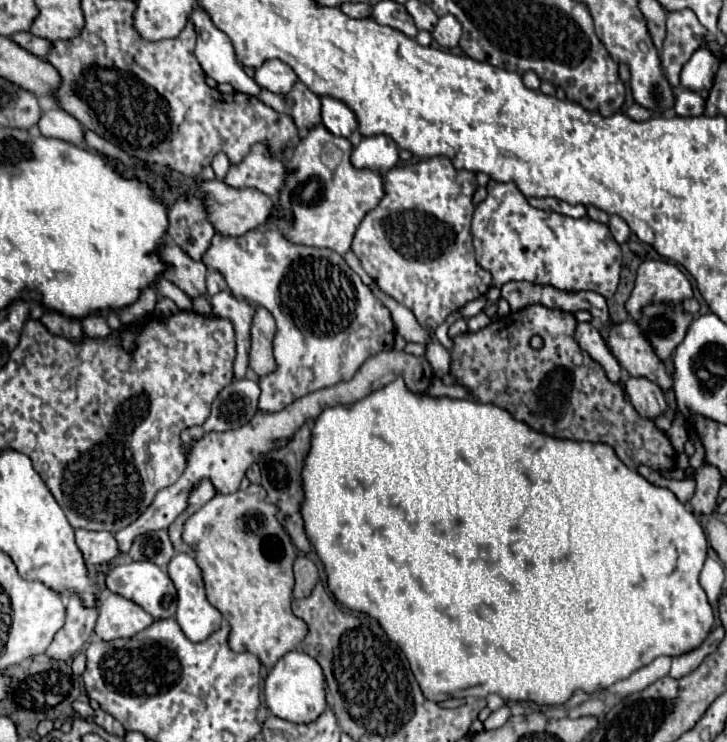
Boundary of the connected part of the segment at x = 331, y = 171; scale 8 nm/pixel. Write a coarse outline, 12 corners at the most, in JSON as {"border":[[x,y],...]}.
{"border":[[312,128],[270,216],[294,244],[344,256],[384,196],[348,138]]}

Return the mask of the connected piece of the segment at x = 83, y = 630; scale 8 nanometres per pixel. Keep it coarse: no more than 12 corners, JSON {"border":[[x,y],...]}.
{"border":[[78,596],[66,604],[66,624],[46,656],[78,654],[94,630],[98,608],[84,608]]}

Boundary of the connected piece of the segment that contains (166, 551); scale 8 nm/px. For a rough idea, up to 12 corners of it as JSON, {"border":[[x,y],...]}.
{"border":[[166,530],[136,536],[132,560],[166,566],[174,548]]}

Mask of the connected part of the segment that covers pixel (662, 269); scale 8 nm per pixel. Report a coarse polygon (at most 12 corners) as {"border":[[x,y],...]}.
{"border":[[670,262],[638,268],[626,310],[638,320],[652,302],[692,298],[686,274]]}

